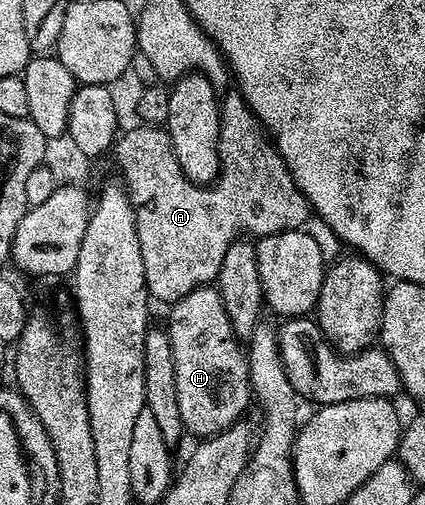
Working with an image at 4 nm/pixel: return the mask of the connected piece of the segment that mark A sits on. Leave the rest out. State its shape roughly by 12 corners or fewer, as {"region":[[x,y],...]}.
{"region":[[242,92],[221,100],[221,171],[183,173],[166,127],[118,137],[147,290],[218,281],[244,234],[312,206]]}

